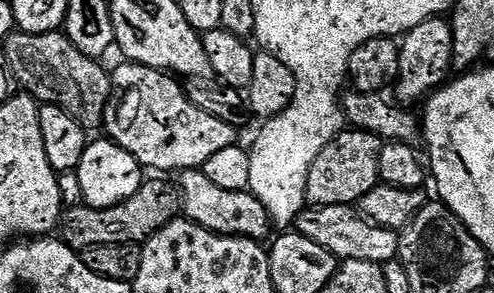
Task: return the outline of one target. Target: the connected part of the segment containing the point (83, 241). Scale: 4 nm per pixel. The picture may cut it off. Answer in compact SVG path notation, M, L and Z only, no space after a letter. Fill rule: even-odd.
M156 176L153 180L146 180L122 204L114 204L110 208L94 208L93 206L69 206L60 215L60 225L58 227L58 237L65 242L69 248L77 252L82 252L86 248L94 248L98 244L130 244L131 242L143 244L149 238L153 238L166 224L177 221L182 214L182 203L180 200L179 189L168 182L163 182L163 177Z

